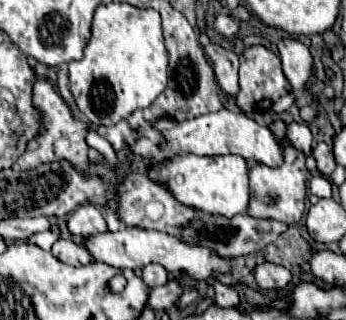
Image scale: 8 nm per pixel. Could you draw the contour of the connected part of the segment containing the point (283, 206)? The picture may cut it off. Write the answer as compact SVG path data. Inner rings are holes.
M285 145L285 163L281 167L265 167L265 165L255 165L251 167L251 199L249 199L249 215L255 219L277 219L287 225L297 223L303 213L305 213L305 195L307 195L307 185L305 185L305 153L293 149L291 145Z

